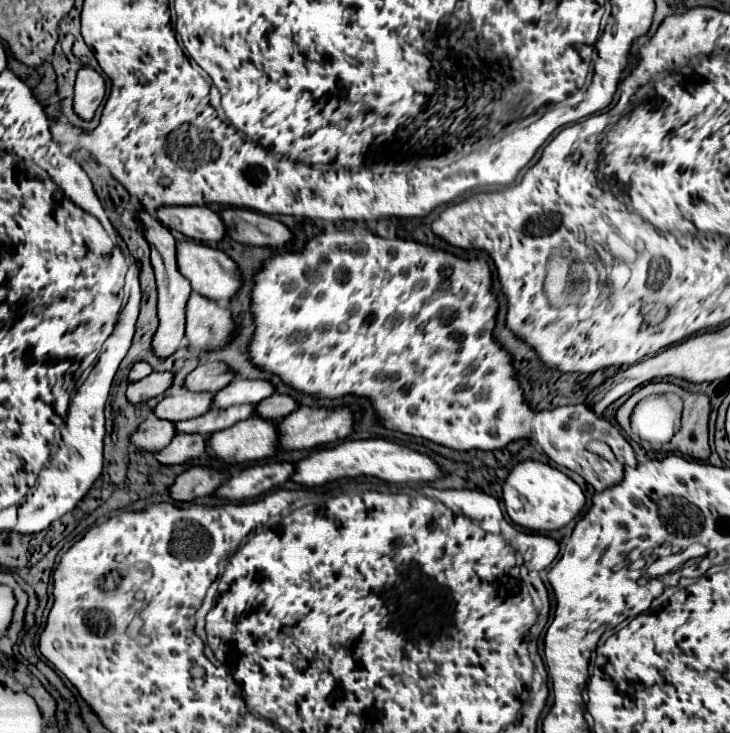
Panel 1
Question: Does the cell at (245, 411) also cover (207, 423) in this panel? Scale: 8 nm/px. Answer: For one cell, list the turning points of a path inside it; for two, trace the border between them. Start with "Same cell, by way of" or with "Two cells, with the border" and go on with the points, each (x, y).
Same cell, by way of (226, 424)

